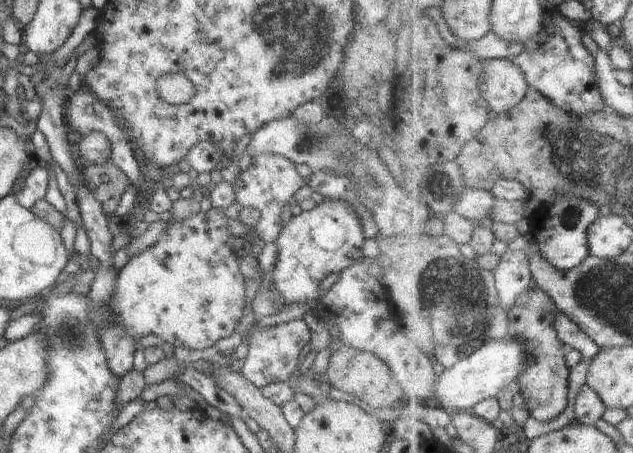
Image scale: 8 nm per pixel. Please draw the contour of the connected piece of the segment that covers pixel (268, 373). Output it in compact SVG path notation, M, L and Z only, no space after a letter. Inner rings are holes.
M296 319L272 327L263 327L254 323L244 340L248 342L248 357L241 361L239 367L242 373L258 389L272 382L289 381L291 374L296 372L295 365L301 350L312 338L310 328L304 319Z

